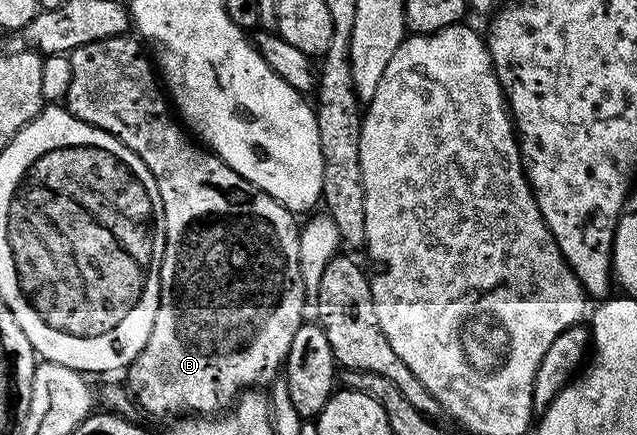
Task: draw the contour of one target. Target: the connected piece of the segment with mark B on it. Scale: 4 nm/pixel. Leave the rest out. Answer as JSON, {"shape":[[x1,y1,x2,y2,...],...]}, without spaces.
{"shape":[[127,34,104,38,100,42,88,42,88,46,80,46,75,52,69,53,72,82,68,85,64,107,76,118,88,122,94,128,112,134,120,142,124,142,124,146,128,146,128,150,132,150,132,154,139,156,144,162,144,166,148,166,148,170,152,170,152,178,156,178,156,186,160,190,160,202,164,206,166,245,160,266,160,306,156,310,156,322,152,326,152,334,148,338,144,350,140,350,140,354,136,354,136,358,130,363,129,368,125,369,125,387,128,389,133,403,137,407,139,404,150,416,178,418,183,414,190,413,213,417,215,414,225,413,243,392,253,389,255,386,266,386,262,384,272,383,277,376,279,379,280,373,283,371,288,358,288,350,292,346,292,338,296,335,296,330,304,323,302,318,304,314,304,282,300,278,300,242,298,241,300,224,299,221,294,221,297,220,295,213,287,210,280,202,276,202,276,198,264,194,264,190,260,190,256,186,252,186,252,182,240,178,240,174,236,174,236,170,232,170,232,166,228,166,220,157,205,147,199,146,191,139,187,129,176,119,175,113,168,103,167,93,156,75,155,65,147,53,147,57,142,53,141,46,143,47,133,35]]}

